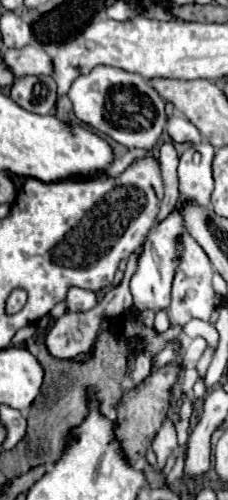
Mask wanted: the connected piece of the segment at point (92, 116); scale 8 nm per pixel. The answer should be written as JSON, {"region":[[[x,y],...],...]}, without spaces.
{"region":[[[97,65],[87,75],[79,75],[71,89],[69,99],[73,113],[85,125],[91,125],[99,133],[113,137],[117,143],[129,149],[151,149],[161,137],[165,125],[165,101],[149,85],[149,81],[137,73],[129,73],[117,67]]]}

